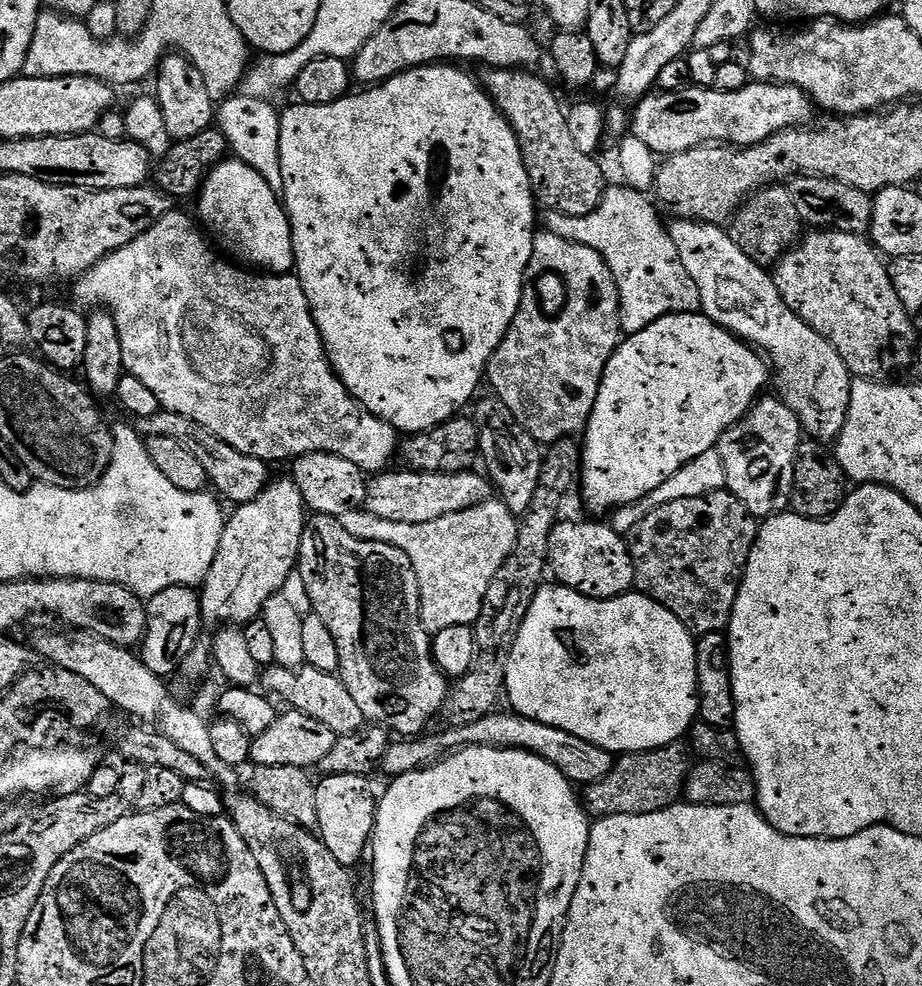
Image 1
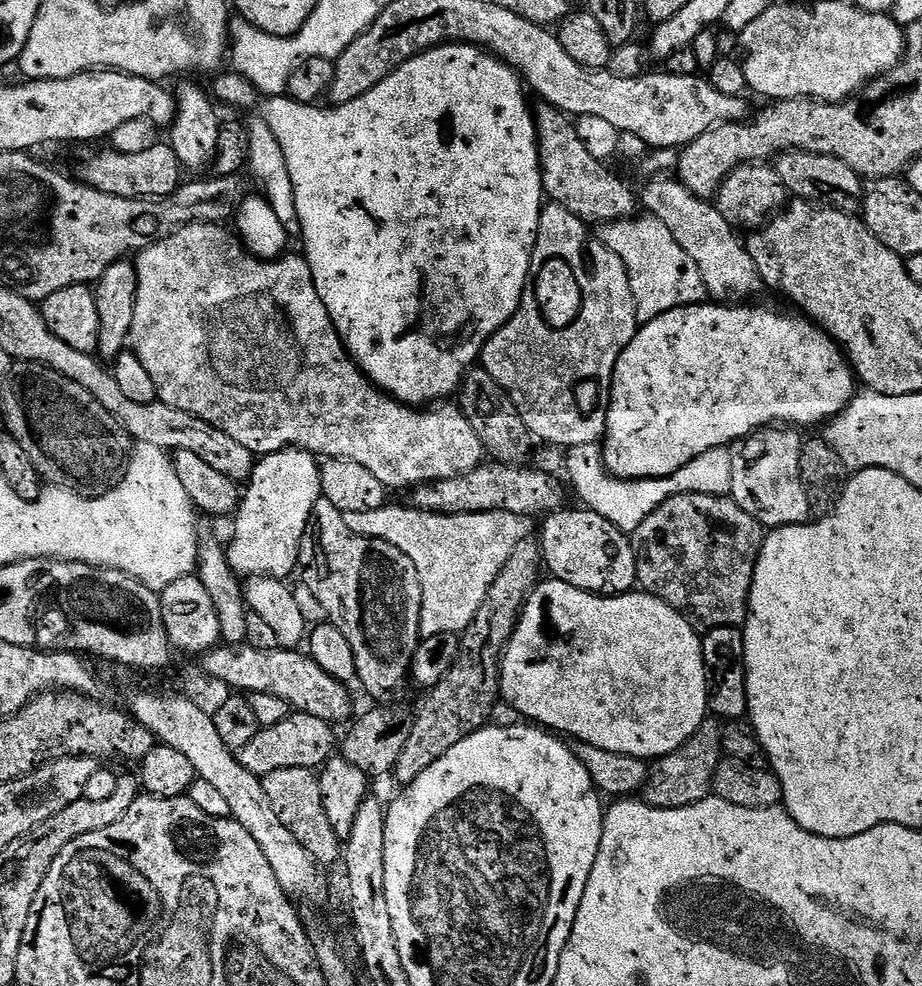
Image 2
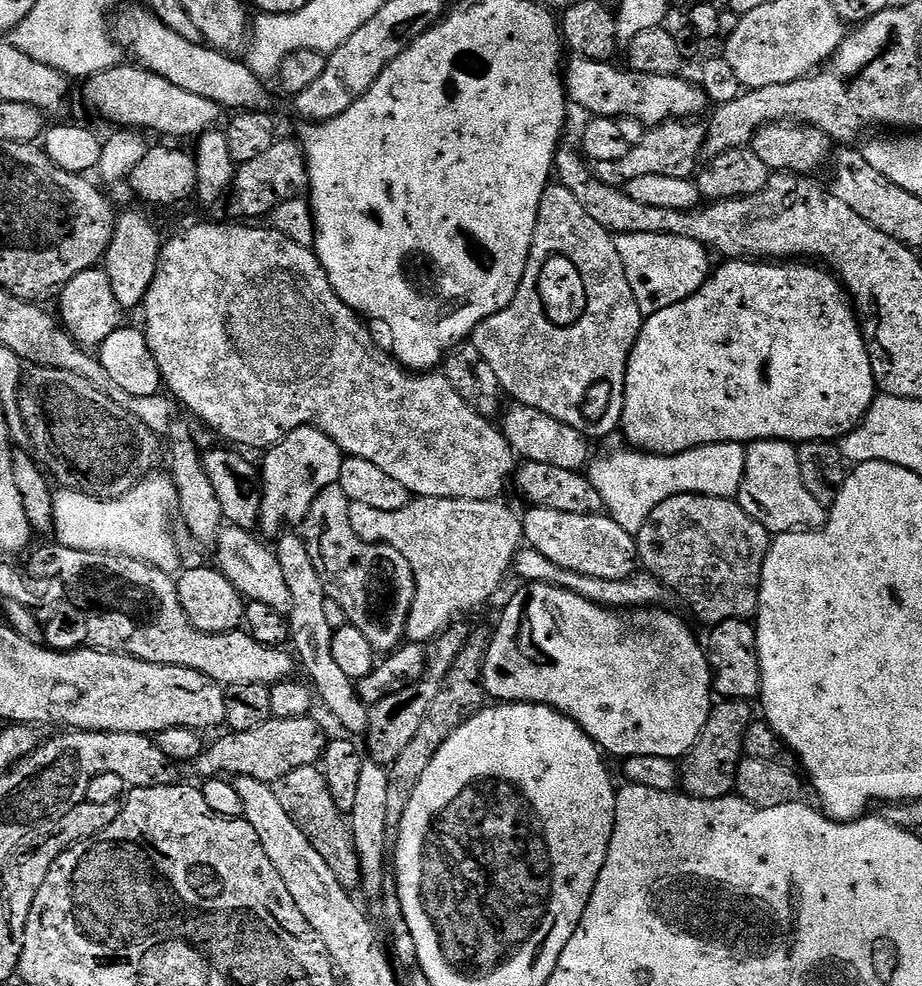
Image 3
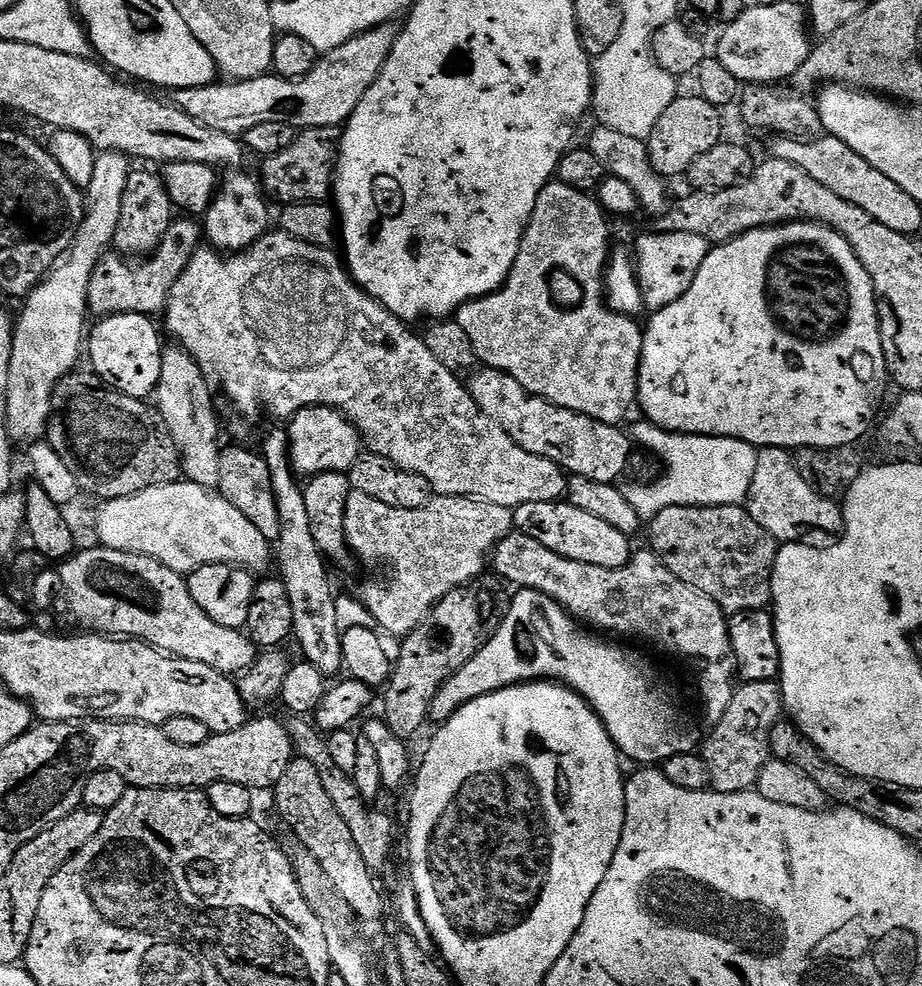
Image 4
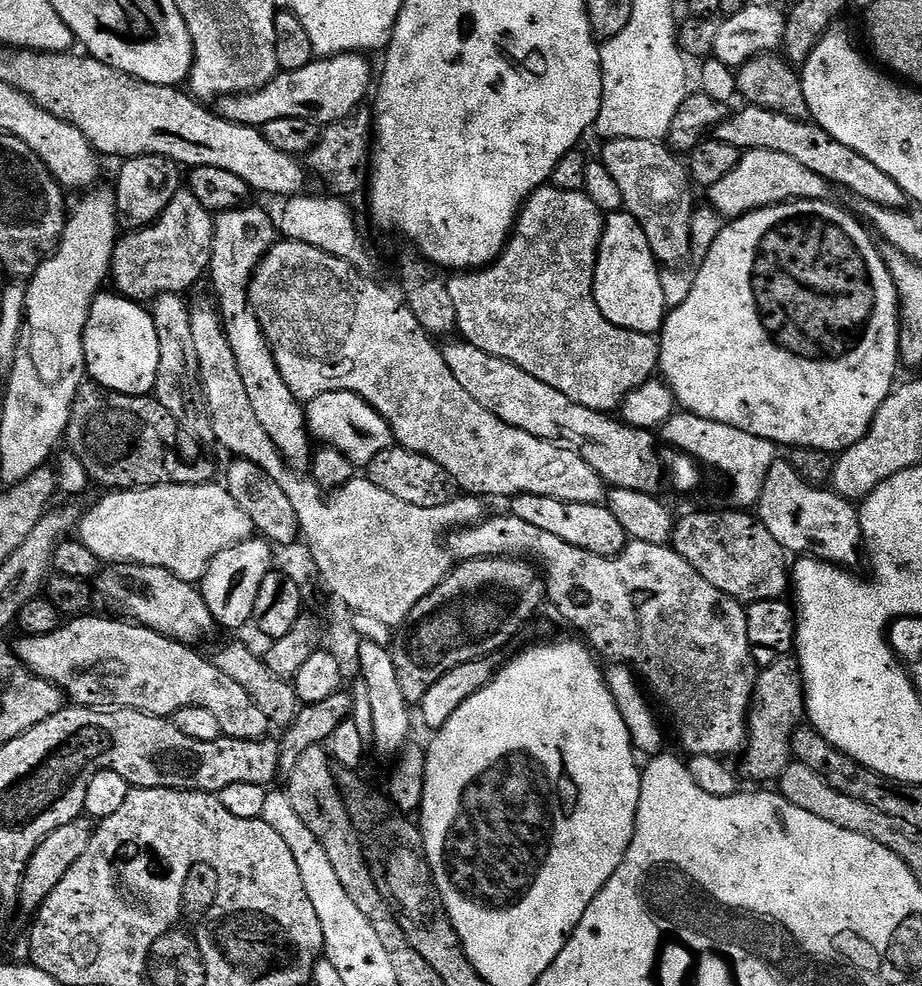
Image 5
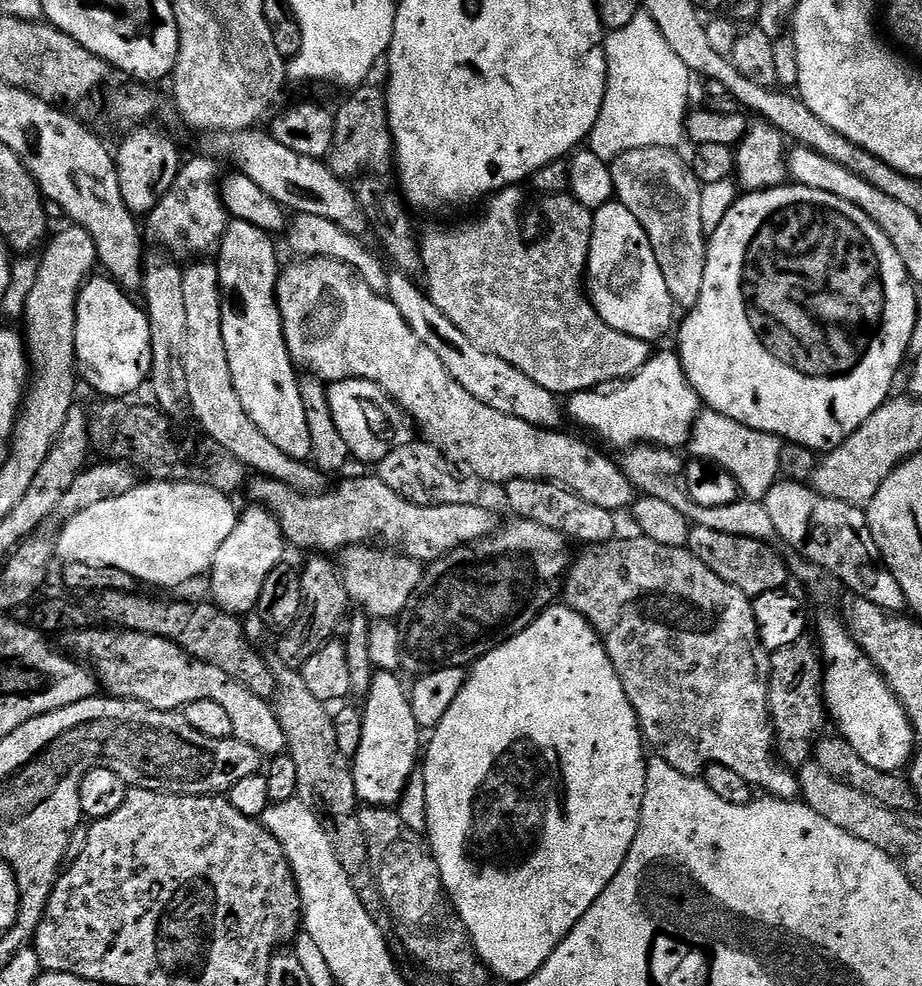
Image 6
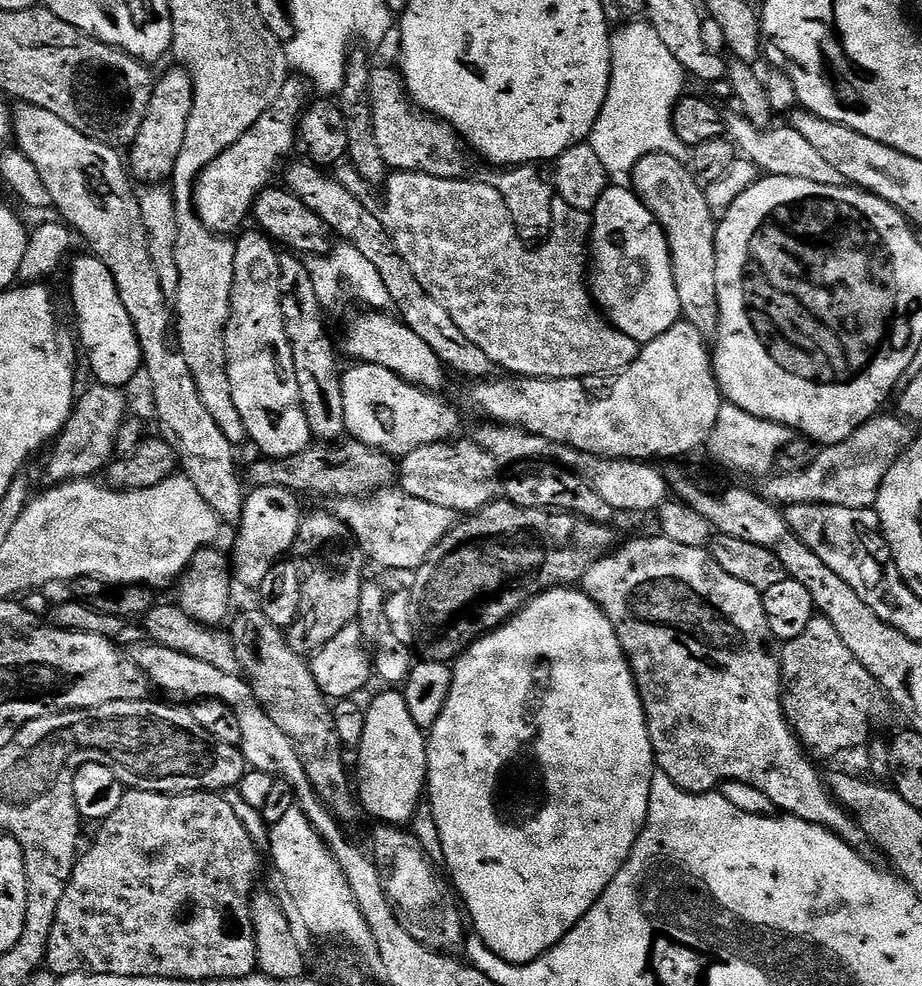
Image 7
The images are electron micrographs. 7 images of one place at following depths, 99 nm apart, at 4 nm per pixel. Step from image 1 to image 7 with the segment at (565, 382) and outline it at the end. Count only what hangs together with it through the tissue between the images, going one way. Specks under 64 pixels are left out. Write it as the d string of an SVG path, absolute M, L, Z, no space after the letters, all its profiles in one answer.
M392 172L383 185L384 205L378 208L380 221L386 234L390 234L398 254L402 254L402 262L406 262L406 266L410 266L414 278L418 278L418 282L422 282L422 290L426 290L426 294L430 294L430 298L434 298L434 302L438 302L438 306L446 309L446 314L450 314L454 326L458 326L458 330L462 330L462 334L466 334L466 338L470 338L470 342L474 342L474 346L478 346L478 350L482 350L482 354L486 354L486 358L490 358L490 362L497 369L505 368L508 371L505 373L511 374L513 377L538 378L539 380L574 378L587 381L588 376L609 375L608 377L611 377L630 367L638 358L641 345L636 343L634 338L627 337L626 334L620 332L615 325L604 318L600 308L593 301L589 281L586 279L586 265L590 260L591 215L570 206L570 202L558 198L554 202L554 222L548 239L539 246L529 246L518 238L518 234L514 230L514 222L510 218L510 210L506 210L506 202L502 202L502 194L498 194L498 190L494 190L494 186L485 184L479 179L476 179L477 181L472 179L447 180L446 178L434 178L425 172Z

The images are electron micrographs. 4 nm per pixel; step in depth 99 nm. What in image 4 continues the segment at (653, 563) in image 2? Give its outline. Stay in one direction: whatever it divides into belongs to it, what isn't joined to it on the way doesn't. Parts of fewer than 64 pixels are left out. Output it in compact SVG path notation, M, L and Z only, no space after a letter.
M731 504L730 506L670 506L659 512L657 516L651 517L647 521L646 532L647 528L647 547L664 563L666 570L670 570L670 574L682 578L682 582L694 586L694 590L702 590L702 594L706 594L706 598L714 598L714 602L718 602L718 606L723 608L725 613L749 612L750 610L769 607L772 596L772 567L776 561L778 541L775 536L770 535L766 530L762 530L762 526L758 526L758 522L754 522L754 518L750 518L747 507L738 504Z

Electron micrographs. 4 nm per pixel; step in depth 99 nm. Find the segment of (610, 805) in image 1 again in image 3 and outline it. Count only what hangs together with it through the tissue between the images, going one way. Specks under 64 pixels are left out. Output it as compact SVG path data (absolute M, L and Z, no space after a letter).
M720 700L715 705L692 749L679 761L680 788L683 795L699 800L720 800L736 791L736 775L744 759L744 735L754 719L753 705L746 700Z

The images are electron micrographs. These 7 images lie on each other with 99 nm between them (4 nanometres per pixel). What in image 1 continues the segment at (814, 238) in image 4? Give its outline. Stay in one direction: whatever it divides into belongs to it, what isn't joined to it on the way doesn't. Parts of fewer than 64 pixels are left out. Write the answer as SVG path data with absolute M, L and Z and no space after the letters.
M687 312L686 314L674 314L666 318L658 318L658 322L646 326L644 332L634 332L627 338L621 339L616 353L612 355L610 362L606 362L598 390L598 398L594 402L594 410L588 419L588 427L582 433L580 483L582 485L582 500L586 508L592 512L608 514L617 508L626 508L630 504L644 501L654 490L658 490L658 486L662 486L662 482L674 478L674 474L678 474L678 470L682 470L682 466L694 462L694 458L698 458L702 454L713 451L719 445L724 433L729 432L748 413L761 393L765 391L763 388L767 384L769 387L770 368L765 357L752 345L745 344L733 332L728 332L722 326L718 326L709 316L700 312Z

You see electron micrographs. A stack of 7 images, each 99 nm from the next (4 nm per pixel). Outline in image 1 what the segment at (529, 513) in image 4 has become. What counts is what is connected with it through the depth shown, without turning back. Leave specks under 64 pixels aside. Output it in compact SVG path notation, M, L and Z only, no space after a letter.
M569 518L561 520L554 526L550 534L550 546L548 547L548 567L555 583L564 585L565 588L574 590L586 598L595 600L609 600L615 596L625 596L633 591L636 583L636 571L632 555L628 549L627 539L612 527L611 523L595 524L592 520L580 520L581 518Z

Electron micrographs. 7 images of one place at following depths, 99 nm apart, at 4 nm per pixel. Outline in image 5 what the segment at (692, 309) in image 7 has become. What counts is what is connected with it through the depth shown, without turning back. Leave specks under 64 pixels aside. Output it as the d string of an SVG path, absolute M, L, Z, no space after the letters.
M618 138L607 141L603 146L605 148L602 163L606 166L610 178L614 178L614 182L618 184L618 190L624 199L623 211L629 212L640 223L650 250L656 257L656 263L660 266L683 265L680 263L692 252L692 191L694 191L685 161L667 143L658 140Z

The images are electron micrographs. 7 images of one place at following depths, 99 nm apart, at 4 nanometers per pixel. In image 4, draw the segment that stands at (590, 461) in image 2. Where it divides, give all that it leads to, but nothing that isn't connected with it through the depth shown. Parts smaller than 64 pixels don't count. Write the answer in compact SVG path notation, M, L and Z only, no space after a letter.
M637 420L637 424L627 425L626 428L633 445L640 447L641 444L646 451L653 452L664 463L664 473L653 484L632 484L623 489L630 506L634 506L641 518L657 516L670 506L730 506L743 505L747 501L750 482L754 480L757 454L757 449L751 444L729 436L692 436L685 432L671 432L651 424L649 420Z

